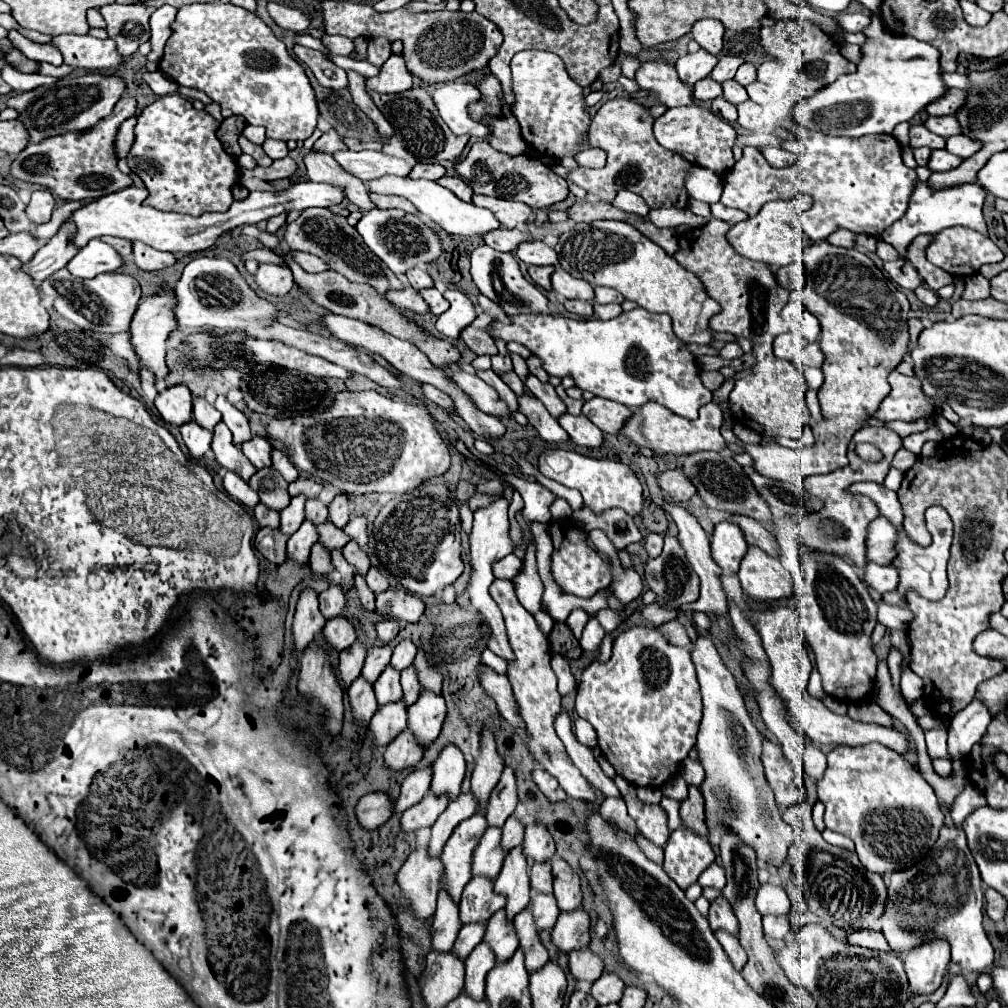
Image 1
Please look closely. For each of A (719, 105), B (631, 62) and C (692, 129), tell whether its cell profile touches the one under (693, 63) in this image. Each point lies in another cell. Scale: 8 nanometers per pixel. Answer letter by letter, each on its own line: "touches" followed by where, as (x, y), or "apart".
A: apart
B: apart
C: apart

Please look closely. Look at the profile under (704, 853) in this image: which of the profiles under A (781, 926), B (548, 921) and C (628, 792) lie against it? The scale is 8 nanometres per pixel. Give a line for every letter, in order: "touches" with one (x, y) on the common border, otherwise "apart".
A: apart
B: apart
C: touches (667, 840)

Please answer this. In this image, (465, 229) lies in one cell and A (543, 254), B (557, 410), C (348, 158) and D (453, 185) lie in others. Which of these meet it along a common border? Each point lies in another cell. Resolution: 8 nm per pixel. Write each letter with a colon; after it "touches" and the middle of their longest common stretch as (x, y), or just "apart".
A: apart
B: apart
C: touches (387, 175)
D: touches (453, 193)

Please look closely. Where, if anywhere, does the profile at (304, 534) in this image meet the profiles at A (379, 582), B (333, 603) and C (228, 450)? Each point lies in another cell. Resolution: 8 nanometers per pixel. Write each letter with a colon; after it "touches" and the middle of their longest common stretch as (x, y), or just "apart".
A: apart
B: apart
C: apart

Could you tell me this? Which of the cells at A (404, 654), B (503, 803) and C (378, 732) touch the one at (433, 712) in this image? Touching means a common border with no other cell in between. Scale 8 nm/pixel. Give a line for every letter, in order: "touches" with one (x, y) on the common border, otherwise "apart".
A: apart
B: apart
C: touches (407, 717)

